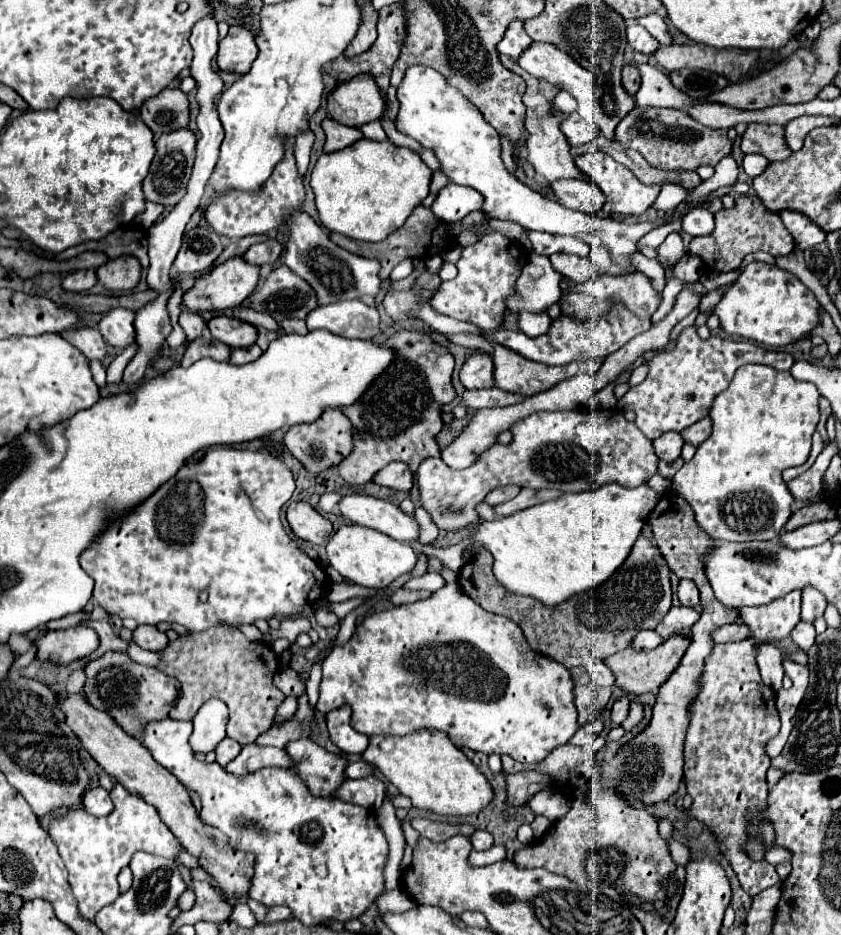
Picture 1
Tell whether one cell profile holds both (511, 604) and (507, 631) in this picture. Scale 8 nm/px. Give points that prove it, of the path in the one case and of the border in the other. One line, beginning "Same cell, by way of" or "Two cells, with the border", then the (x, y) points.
Two cells, with the border (460, 587), (463, 595), (469, 596), (474, 602), (482, 606), (484, 610), (513, 620), (522, 629), (525, 641), (534, 652), (554, 660)

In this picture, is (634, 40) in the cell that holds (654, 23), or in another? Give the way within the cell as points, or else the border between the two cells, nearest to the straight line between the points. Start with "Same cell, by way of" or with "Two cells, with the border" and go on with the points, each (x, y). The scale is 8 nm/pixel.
Two cells, with the border (634, 22), (646, 28), (646, 30), (656, 40), (658, 40), (658, 42), (661, 44), (661, 47)

